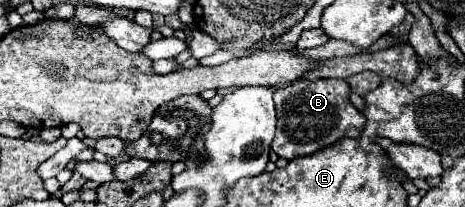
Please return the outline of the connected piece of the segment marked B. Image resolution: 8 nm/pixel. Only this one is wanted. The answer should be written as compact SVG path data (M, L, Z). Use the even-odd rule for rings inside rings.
M296 80L286 88L276 90L274 102L276 102L276 136L272 142L272 150L286 160L294 160L298 156L314 154L334 142L338 142L344 136L358 138L362 126L366 124L366 118L362 112L358 112L350 100L350 86L346 80Z

